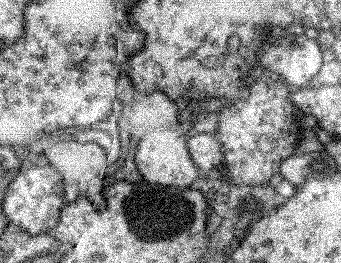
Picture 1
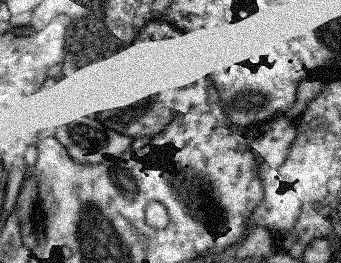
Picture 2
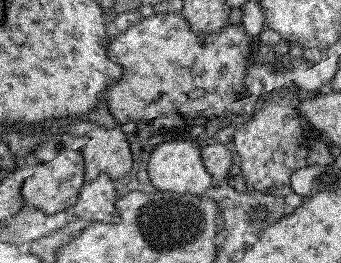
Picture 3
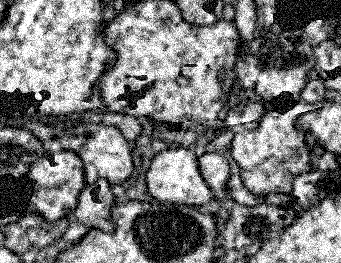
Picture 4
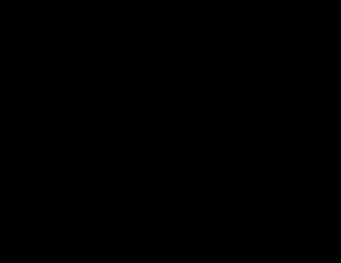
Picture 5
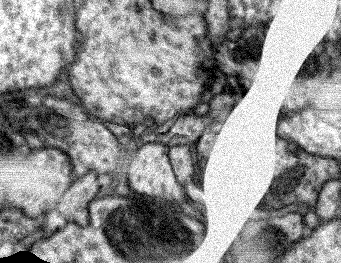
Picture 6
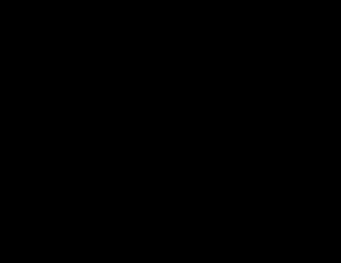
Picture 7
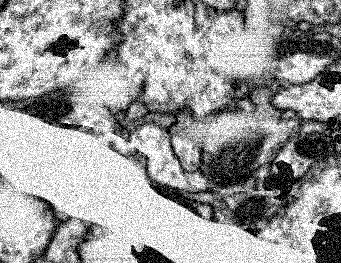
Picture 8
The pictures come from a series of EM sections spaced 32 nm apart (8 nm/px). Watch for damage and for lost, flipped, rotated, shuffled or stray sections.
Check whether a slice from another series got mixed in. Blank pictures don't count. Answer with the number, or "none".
2

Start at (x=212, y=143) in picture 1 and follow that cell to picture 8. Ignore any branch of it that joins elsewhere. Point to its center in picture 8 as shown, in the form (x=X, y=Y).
(x=188, y=153)

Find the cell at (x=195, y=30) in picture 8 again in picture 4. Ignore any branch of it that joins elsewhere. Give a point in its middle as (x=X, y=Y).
(x=156, y=48)

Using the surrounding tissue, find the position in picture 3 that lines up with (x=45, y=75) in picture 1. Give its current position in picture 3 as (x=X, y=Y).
(x=33, y=61)

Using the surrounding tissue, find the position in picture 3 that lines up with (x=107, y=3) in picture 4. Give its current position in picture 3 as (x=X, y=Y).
(x=108, y=20)

